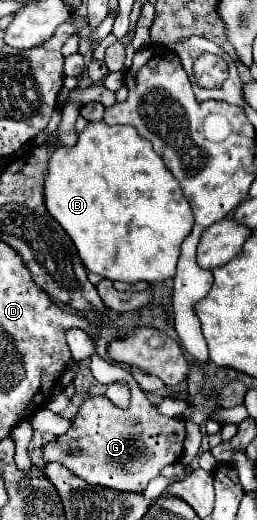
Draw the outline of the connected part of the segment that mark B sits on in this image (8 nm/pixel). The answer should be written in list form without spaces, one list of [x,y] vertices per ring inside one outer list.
[[[103,120],[89,122],[79,134],[77,144],[57,146],[47,164],[43,198],[47,212],[71,236],[89,272],[129,284],[139,280],[153,284],[175,276],[179,246],[193,226],[193,212],[161,156],[153,150],[151,142],[133,130],[133,126],[107,126]]]

